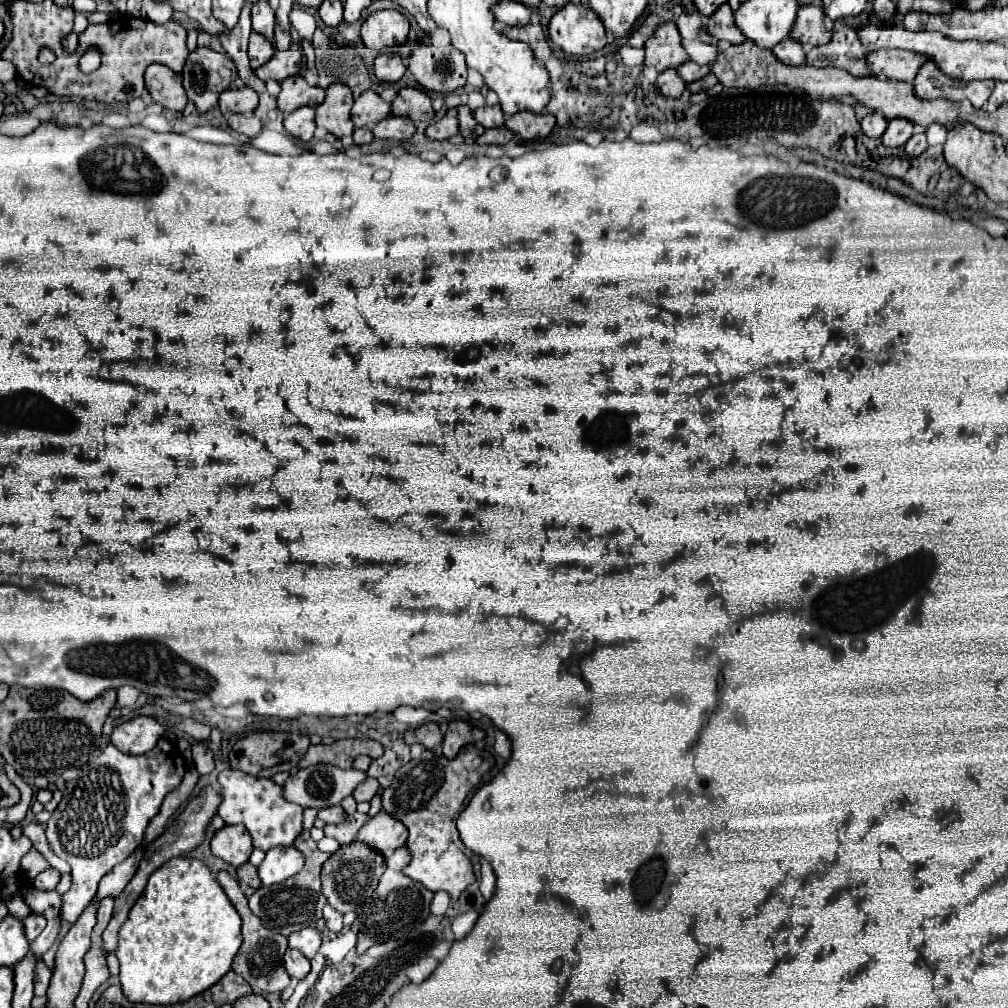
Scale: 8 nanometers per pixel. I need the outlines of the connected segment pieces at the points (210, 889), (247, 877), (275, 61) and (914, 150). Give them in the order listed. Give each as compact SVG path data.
M174 857L156 869L144 893L132 907L128 921L120 929L116 957L120 961L120 985L124 995L136 1003L174 1005L182 1003L206 989L210 989L226 971L232 969L232 959L242 943L240 917L234 905L226 899L220 883L214 879L210 869L200 859Z
M244 863L244 865L240 865L238 869L236 869L236 873L238 873L238 879L242 881L242 883L246 883L246 885L250 885L250 887L254 887L254 889L258 889L262 883L260 883L260 877L258 877L258 871L256 871L256 867L252 865L252 863Z
M288 49L288 51L276 51L268 63L256 69L256 75L262 81L268 81L268 79L284 81L286 77L296 75L298 69L300 69L300 51Z
M918 131L918 133L914 133L912 137L910 137L910 141L904 145L904 153L908 155L908 157L918 157L918 155L922 155L924 151L926 151L926 135L922 133L922 131Z

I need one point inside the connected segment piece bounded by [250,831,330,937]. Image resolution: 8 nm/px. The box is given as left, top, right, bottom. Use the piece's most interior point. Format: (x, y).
(297, 903)

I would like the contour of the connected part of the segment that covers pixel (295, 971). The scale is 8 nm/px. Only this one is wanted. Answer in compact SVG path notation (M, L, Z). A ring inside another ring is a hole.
M288 949L286 955L284 955L284 967L286 967L290 977L304 979L308 975L308 971L310 971L310 961L300 951Z

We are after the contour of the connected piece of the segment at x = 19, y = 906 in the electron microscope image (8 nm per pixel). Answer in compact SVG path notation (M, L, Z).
M16 893L16 895L14 895L14 899L10 899L10 903L6 903L6 905L8 905L10 913L12 913L14 917L20 917L20 919L22 919L22 917L26 917L28 913L32 913L32 911L30 911L30 907L22 901L22 897L20 897L18 893Z

